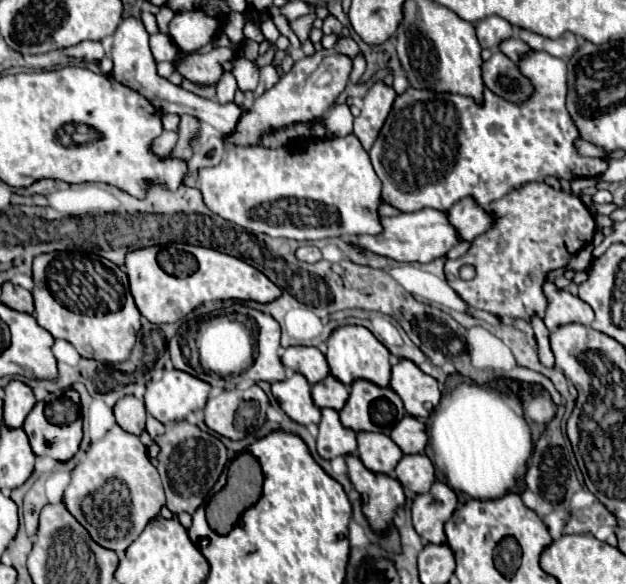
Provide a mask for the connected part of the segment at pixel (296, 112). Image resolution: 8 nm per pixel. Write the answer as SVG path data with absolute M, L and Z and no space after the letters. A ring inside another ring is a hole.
M323 50L311 58L303 58L295 62L291 72L283 74L271 90L267 90L261 98L253 102L249 110L245 110L245 116L241 116L237 124L237 132L225 138L225 142L253 146L269 130L279 130L295 122L309 122L321 116L335 104L337 96L345 90L349 82L349 74L351 74L351 58L337 54L335 50Z

